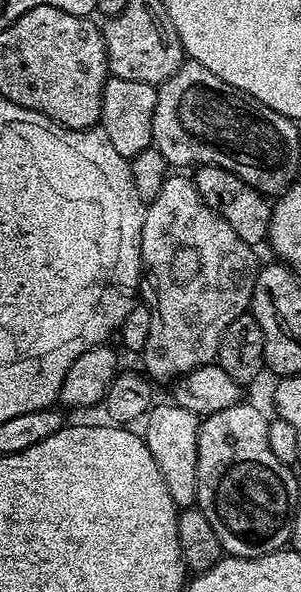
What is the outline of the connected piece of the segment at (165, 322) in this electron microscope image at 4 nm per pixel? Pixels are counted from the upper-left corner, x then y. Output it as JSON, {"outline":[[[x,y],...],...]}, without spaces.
{"outline":[[[170,176],[166,178],[163,188],[159,188],[159,196],[155,196],[155,200],[148,203],[145,210],[146,218],[143,220],[142,230],[142,276],[139,294],[143,299],[144,305],[148,306],[151,312],[151,332],[147,332],[147,344],[144,350],[140,351],[139,358],[145,361],[143,370],[150,379],[158,380],[157,378],[169,378],[168,380],[176,380],[183,374],[191,373],[195,368],[210,365],[210,363],[216,359],[219,340],[223,336],[227,324],[231,324],[231,320],[235,320],[240,314],[246,313],[246,311],[250,309],[253,301],[253,285],[257,279],[259,261],[257,262],[256,256],[253,255],[256,254],[254,247],[248,246],[243,240],[239,240],[239,236],[235,236],[231,224],[224,222],[224,220],[205,203],[203,196],[199,196],[197,185],[193,183],[192,177],[176,178],[176,176]]]}

